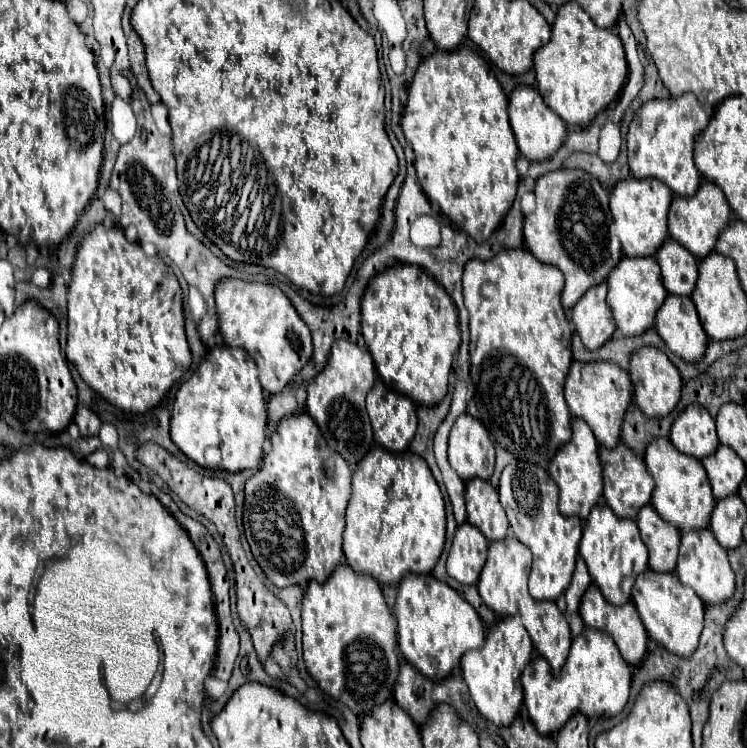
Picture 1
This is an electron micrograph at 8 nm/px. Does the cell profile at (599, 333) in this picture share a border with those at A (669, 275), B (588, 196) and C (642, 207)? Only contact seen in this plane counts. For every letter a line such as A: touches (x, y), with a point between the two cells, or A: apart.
A: apart
B: touches (585, 293)
C: apart

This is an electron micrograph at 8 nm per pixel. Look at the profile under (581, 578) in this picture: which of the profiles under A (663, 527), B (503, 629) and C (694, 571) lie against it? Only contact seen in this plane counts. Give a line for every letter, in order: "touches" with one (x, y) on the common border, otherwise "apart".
A: apart
B: apart
C: apart

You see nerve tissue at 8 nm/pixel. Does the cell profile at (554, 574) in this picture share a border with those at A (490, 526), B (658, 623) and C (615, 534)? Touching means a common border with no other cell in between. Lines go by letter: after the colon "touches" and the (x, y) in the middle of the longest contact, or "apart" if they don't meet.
A: touches (504, 510)
B: apart
C: touches (579, 539)

